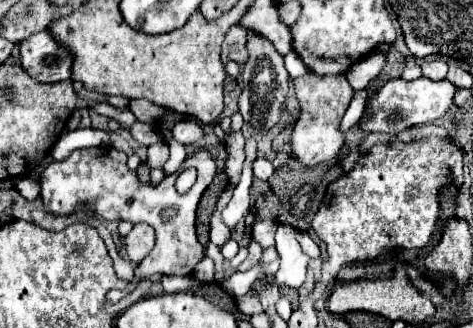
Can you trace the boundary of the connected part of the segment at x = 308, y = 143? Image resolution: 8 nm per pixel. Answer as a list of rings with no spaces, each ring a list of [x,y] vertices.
[[[308,71],[304,77],[294,79],[296,97],[300,106],[300,119],[294,125],[292,133],[292,149],[294,155],[304,165],[322,165],[332,163],[340,157],[340,151],[346,141],[346,133],[340,129],[340,121],[344,117],[344,111],[350,103],[352,87],[346,81],[346,75],[316,75],[314,71]]]

